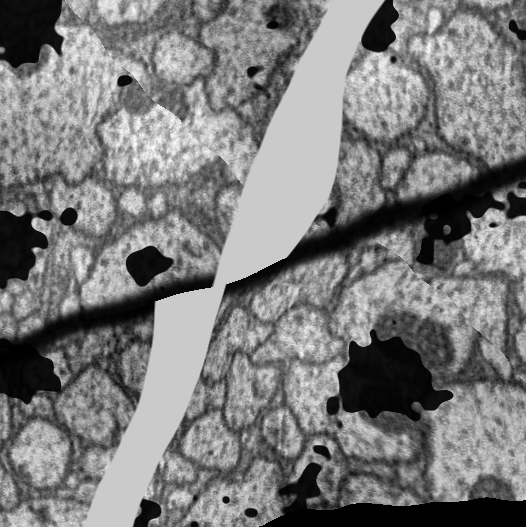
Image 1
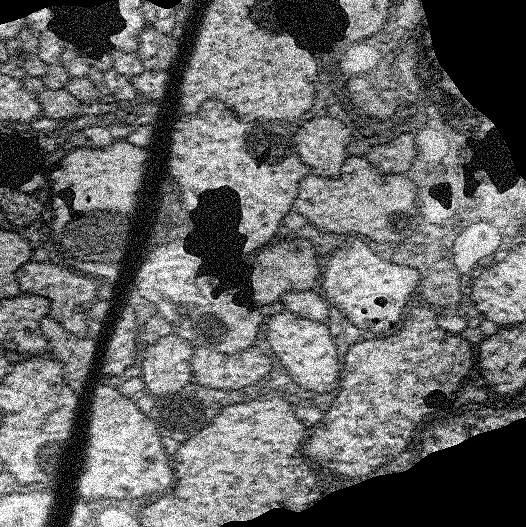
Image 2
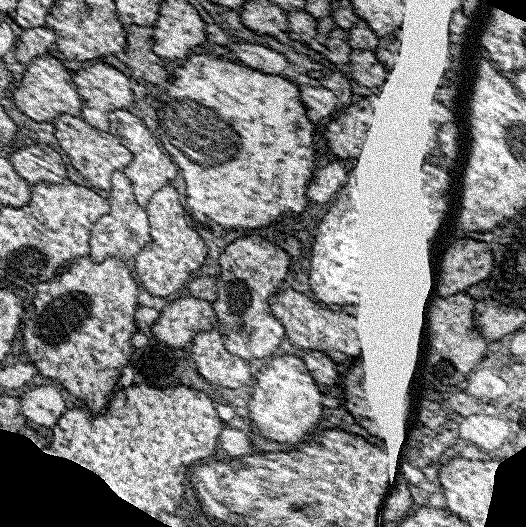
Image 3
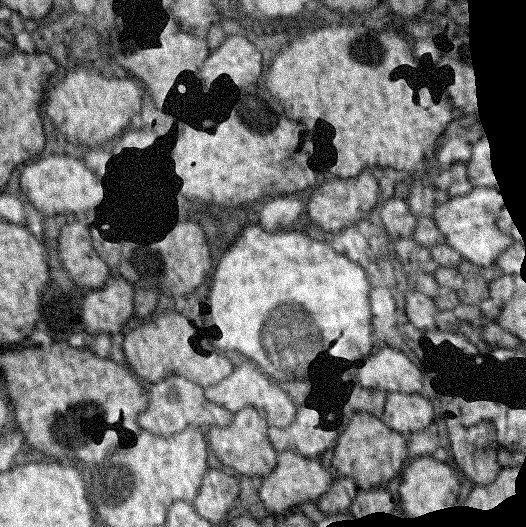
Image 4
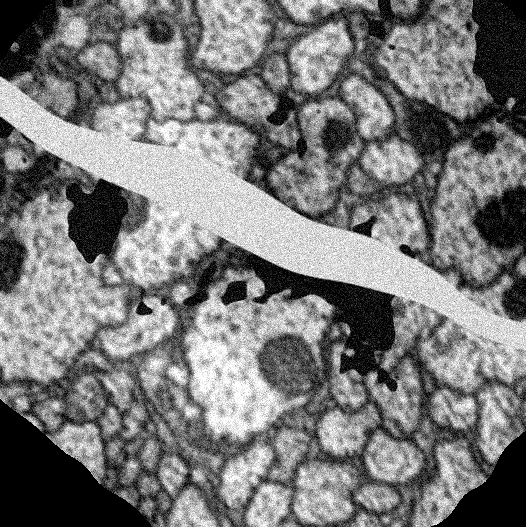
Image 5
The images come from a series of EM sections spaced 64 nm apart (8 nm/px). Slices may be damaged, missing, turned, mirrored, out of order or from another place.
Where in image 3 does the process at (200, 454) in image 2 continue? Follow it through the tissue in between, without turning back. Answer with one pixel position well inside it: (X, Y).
(127, 466)

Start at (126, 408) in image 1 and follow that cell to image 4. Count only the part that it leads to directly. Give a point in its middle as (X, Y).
(370, 453)

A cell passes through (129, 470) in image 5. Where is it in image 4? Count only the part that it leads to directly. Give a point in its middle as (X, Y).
(450, 278)

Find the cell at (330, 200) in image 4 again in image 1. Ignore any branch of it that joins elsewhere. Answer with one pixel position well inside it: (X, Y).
(89, 206)

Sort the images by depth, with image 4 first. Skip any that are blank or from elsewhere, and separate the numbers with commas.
4, 3, 1, 2, 5

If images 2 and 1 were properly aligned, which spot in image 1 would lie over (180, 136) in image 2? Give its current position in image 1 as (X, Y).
(119, 171)

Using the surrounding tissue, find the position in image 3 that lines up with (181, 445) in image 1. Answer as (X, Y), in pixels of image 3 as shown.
(55, 62)

